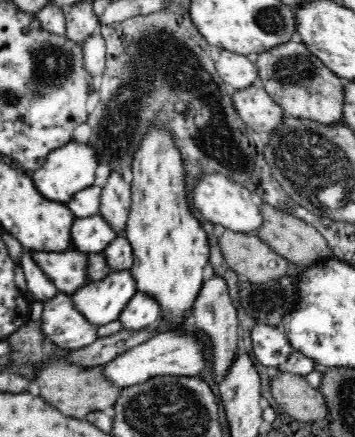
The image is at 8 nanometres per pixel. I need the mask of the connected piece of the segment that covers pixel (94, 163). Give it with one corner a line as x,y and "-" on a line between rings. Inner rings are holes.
69,140
65,145
49,152
46,157
46,163
40,170
33,170
31,177
43,198
65,204
71,201
71,197
75,193
93,186
96,169
99,165
97,152
95,152
95,148
89,142
79,143

